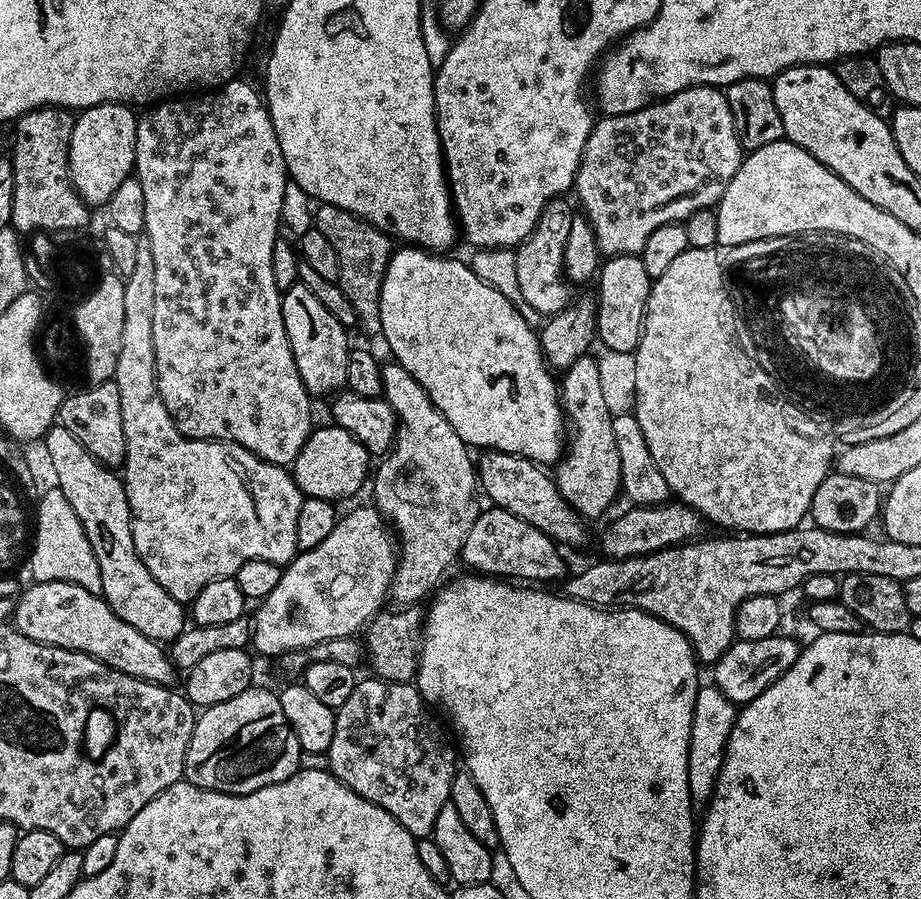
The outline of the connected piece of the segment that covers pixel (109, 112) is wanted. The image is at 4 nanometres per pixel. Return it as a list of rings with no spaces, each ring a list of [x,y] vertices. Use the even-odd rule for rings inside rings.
[[[99,104],[93,108],[85,108],[72,121],[70,134],[70,154],[68,155],[68,169],[70,179],[76,188],[76,193],[89,206],[107,205],[108,199],[126,182],[126,178],[133,175],[136,167],[136,122],[137,113],[126,104]]]

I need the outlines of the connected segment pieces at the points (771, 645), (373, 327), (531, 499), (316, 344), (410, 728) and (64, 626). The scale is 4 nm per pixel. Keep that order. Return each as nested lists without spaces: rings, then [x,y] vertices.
[[[784,635],[758,638],[758,642],[736,640],[726,650],[726,654],[722,654],[722,658],[718,658],[718,662],[711,665],[711,683],[726,698],[730,698],[732,704],[737,706],[749,704],[754,698],[758,698],[758,694],[762,694],[762,690],[766,690],[766,686],[773,684],[788,670],[798,658],[801,645],[795,644],[790,637]]]
[[[320,204],[314,212],[314,226],[322,234],[326,234],[330,246],[338,253],[340,267],[339,285],[345,292],[350,305],[356,311],[359,327],[364,327],[374,334],[380,332],[380,291],[388,263],[394,251],[394,240],[391,235],[378,230],[370,222],[350,214],[350,210],[342,210],[342,206]]]
[[[491,450],[481,453],[476,465],[479,487],[483,493],[486,492],[495,507],[510,510],[518,518],[530,522],[530,526],[538,526],[538,530],[545,532],[561,546],[583,542],[585,521],[580,513],[568,506],[566,498],[562,498],[556,488],[555,479],[549,473],[547,476],[544,473],[547,471],[541,465],[527,460],[525,456]]]
[[[297,282],[293,288],[283,289],[280,305],[282,322],[286,326],[286,338],[294,354],[294,366],[298,366],[298,374],[306,386],[308,395],[313,398],[328,398],[341,391],[348,382],[346,362],[350,343],[348,344],[349,333],[346,328],[339,324],[338,319],[334,318],[302,283]]]
[[[361,679],[354,686],[354,694],[350,694],[350,698],[336,709],[334,739],[326,753],[327,771],[354,790],[354,794],[374,802],[374,806],[382,806],[382,810],[390,813],[411,836],[431,837],[438,810],[449,804],[450,786],[458,771],[457,749],[453,745],[452,749],[444,741],[439,726],[432,721],[433,713],[424,703],[415,683],[396,684],[392,680],[371,679]]]
[[[70,582],[33,583],[31,587],[21,591],[14,613],[14,627],[26,634],[26,638],[85,652],[122,674],[130,674],[151,684],[168,686],[173,683],[174,665],[165,645],[146,638],[146,634],[134,630],[130,622],[122,622],[122,618],[118,618],[104,601],[103,595],[95,596],[90,590],[82,590],[82,586]]]

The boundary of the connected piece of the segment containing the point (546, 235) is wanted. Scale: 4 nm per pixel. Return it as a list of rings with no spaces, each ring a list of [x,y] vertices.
[[[564,198],[551,200],[542,210],[532,233],[515,249],[518,287],[522,289],[526,302],[530,302],[530,306],[534,306],[534,310],[538,310],[544,318],[562,311],[574,296],[564,275],[566,238],[570,238],[570,222],[574,215],[574,208],[566,201]]]

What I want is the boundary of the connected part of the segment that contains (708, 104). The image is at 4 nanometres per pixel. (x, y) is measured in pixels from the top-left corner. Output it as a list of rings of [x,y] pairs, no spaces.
[[[719,87],[684,88],[681,92],[675,92],[672,96],[665,96],[647,104],[645,108],[637,112],[622,114],[621,116],[605,115],[603,119],[597,119],[593,123],[590,138],[586,138],[586,146],[582,150],[582,158],[576,171],[574,193],[576,192],[577,198],[580,199],[579,211],[594,230],[594,238],[605,257],[635,256],[640,253],[642,246],[646,246],[646,238],[650,238],[650,234],[654,234],[654,230],[658,230],[658,226],[683,222],[688,219],[690,214],[694,214],[698,210],[719,204],[726,186],[730,186],[734,174],[740,168],[742,149],[734,126],[734,114],[730,114],[727,95]]]

